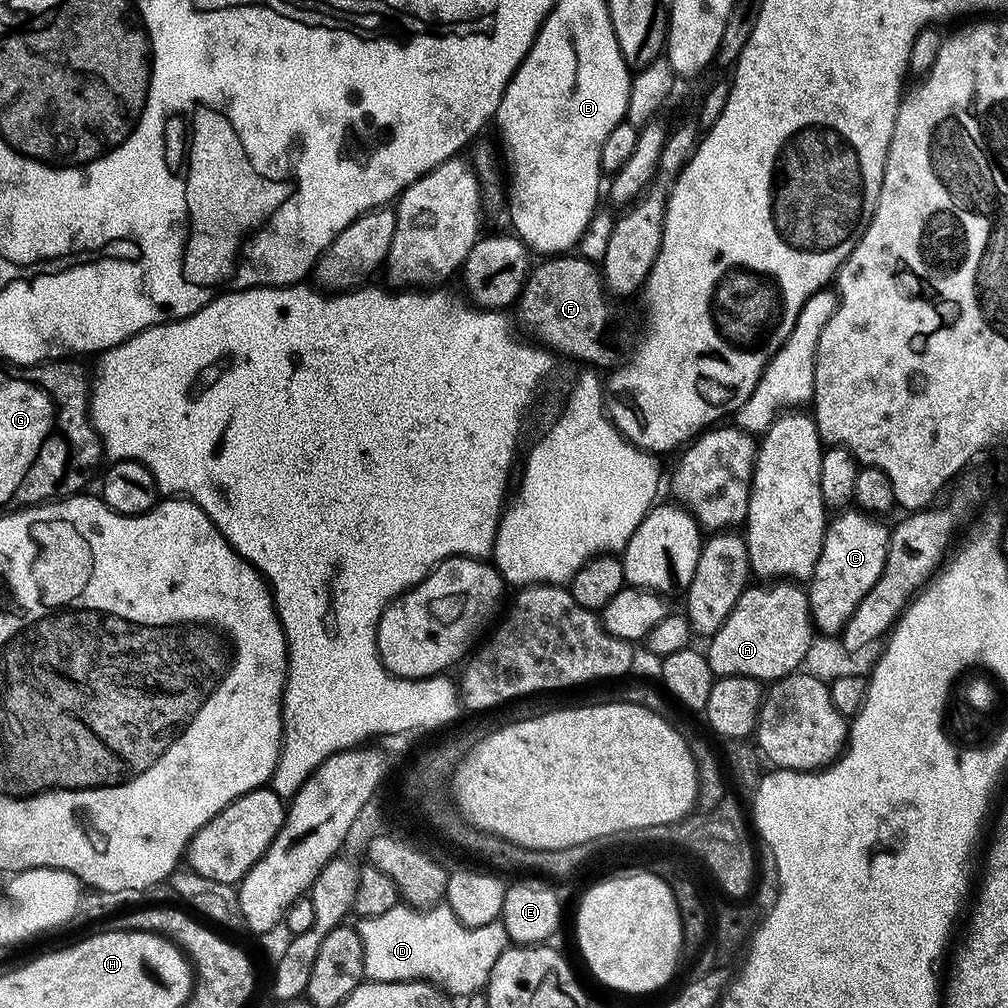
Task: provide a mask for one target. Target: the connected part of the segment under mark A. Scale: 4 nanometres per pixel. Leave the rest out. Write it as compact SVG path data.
M760 582L757 588L745 588L743 595L737 598L729 617L707 641L706 655L713 677L749 676L761 682L771 682L781 680L801 667L813 639L814 625L807 591L796 582Z

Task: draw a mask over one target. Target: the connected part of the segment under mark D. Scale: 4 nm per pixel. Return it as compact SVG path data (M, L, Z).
M399 902L384 914L357 919L354 927L362 940L364 975L369 981L377 984L393 984L403 980L423 980L435 984L452 998L457 998L456 996L467 998L479 993L488 983L490 970L494 970L494 962L498 962L498 958L510 944L508 931L504 929L499 919L471 928L463 925L444 902L425 909Z

